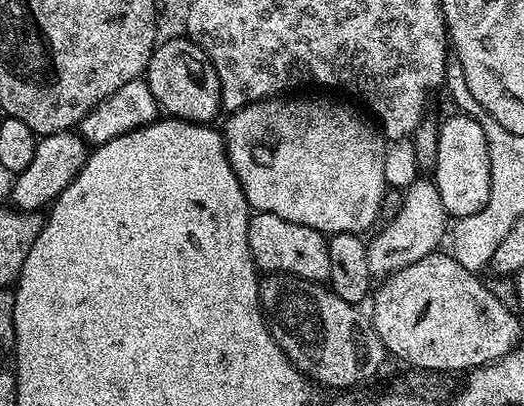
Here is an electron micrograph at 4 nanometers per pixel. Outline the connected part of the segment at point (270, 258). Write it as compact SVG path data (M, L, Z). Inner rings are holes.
M256 212L248 219L248 239L257 271L290 274L293 278L327 283L330 276L328 238L314 228L306 228L306 224L290 224L290 220L282 220L282 216Z

